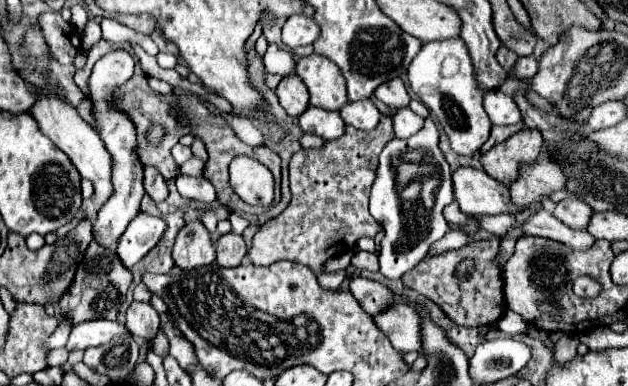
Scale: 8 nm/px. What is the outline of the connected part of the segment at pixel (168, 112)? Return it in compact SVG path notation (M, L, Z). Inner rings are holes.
M136 69L134 75L132 75L132 79L130 79L128 83L120 85L120 89L116 89L112 95L114 95L114 105L116 105L116 109L122 109L122 113L124 113L126 117L130 117L130 121L136 125L136 135L138 135L138 137L136 137L136 153L140 155L140 161L142 161L144 165L152 165L152 167L156 167L164 177L170 177L170 179L172 179L178 165L174 163L172 155L170 155L170 149L178 143L178 139L180 139L182 135L192 133L194 137L202 139L202 143L206 145L206 151L208 151L208 155L210 155L210 159L208 159L208 163L206 163L206 179L216 187L218 201L220 201L224 207L230 207L230 211L236 211L236 213L254 213L254 215L260 215L260 213L258 213L258 207L242 207L242 199L236 197L236 193L232 191L230 181L228 181L228 165L230 165L232 157L242 155L242 153L248 155L248 157L254 157L256 161L260 161L260 163L264 163L268 169L272 169L274 179L276 179L276 197L274 197L274 205L280 201L280 157L278 157L272 149L268 149L268 147L264 147L264 145L262 145L262 147L248 147L248 145L244 145L244 143L236 137L236 133L232 131L232 127L226 123L226 119L224 119L222 115L212 113L196 95L192 95L192 93L160 95L160 93L156 93L156 91L150 89L148 79L146 79L146 73L144 73L142 69ZM152 121L160 121L160 123L166 127L166 135L164 135L162 143L156 145L156 147L148 145L148 141L146 141L146 129L150 127Z

